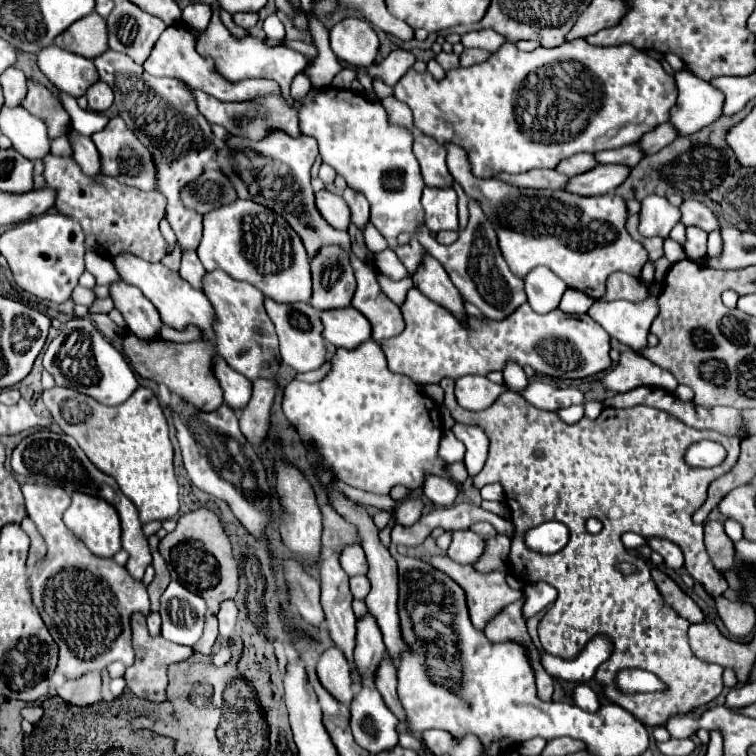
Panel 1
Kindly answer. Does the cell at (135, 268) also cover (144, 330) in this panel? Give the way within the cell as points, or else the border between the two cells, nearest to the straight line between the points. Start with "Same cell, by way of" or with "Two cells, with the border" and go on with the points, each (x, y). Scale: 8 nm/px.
Two cells, with the border (121, 280), (138, 287), (143, 292), (144, 298), (147, 298), (148, 302), (151, 302), (152, 306), (155, 306), (155, 309), (159, 311), (162, 324)

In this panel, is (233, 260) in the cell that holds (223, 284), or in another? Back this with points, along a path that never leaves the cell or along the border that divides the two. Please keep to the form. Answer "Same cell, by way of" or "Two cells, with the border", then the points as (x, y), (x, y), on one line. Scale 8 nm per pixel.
Two cells, with the border (206, 272), (211, 272), (215, 269), (223, 270), (233, 279), (244, 281), (257, 287), (264, 297)

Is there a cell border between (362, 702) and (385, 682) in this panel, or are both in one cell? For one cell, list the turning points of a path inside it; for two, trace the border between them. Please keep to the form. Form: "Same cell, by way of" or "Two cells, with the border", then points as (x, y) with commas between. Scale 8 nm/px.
Two cells, with the border (371, 683), (374, 684), (376, 690), (381, 694), (385, 705), (400, 722)

